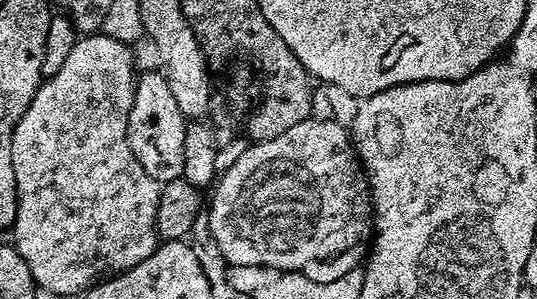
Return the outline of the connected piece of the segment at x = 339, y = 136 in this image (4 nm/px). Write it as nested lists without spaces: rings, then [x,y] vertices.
[[[310,118],[299,122],[299,126],[291,126],[291,130],[286,130],[279,134],[279,138],[270,140],[258,140],[250,143],[250,148],[245,148],[237,156],[237,161],[219,176],[219,183],[212,189],[213,201],[208,201],[207,213],[211,234],[215,242],[218,243],[219,250],[229,266],[241,268],[237,270],[256,270],[258,268],[278,268],[281,272],[301,272],[307,278],[315,282],[335,282],[335,278],[343,278],[351,269],[358,267],[366,259],[371,247],[371,241],[375,235],[373,227],[373,193],[369,191],[369,178],[365,175],[365,170],[361,162],[361,157],[357,155],[353,148],[350,129],[337,125],[333,119]]]

